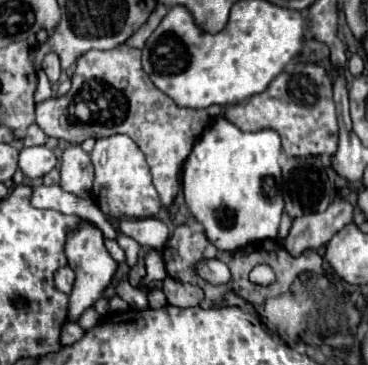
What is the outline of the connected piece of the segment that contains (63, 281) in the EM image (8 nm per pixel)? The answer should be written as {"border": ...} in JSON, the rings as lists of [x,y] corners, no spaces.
{"border":[[[61,267],[59,271],[55,271],[55,287],[63,293],[69,293],[73,289],[75,283],[75,273],[71,271],[71,267]]]}

